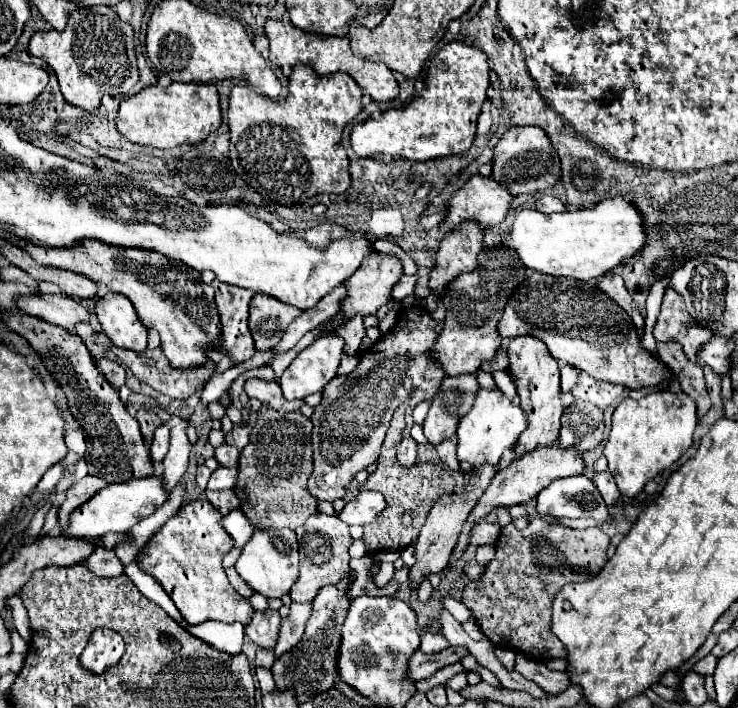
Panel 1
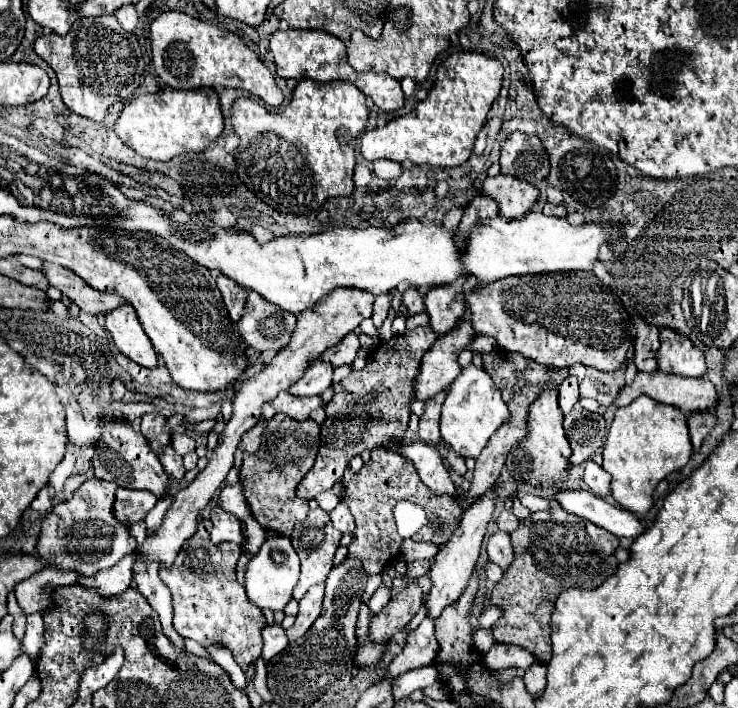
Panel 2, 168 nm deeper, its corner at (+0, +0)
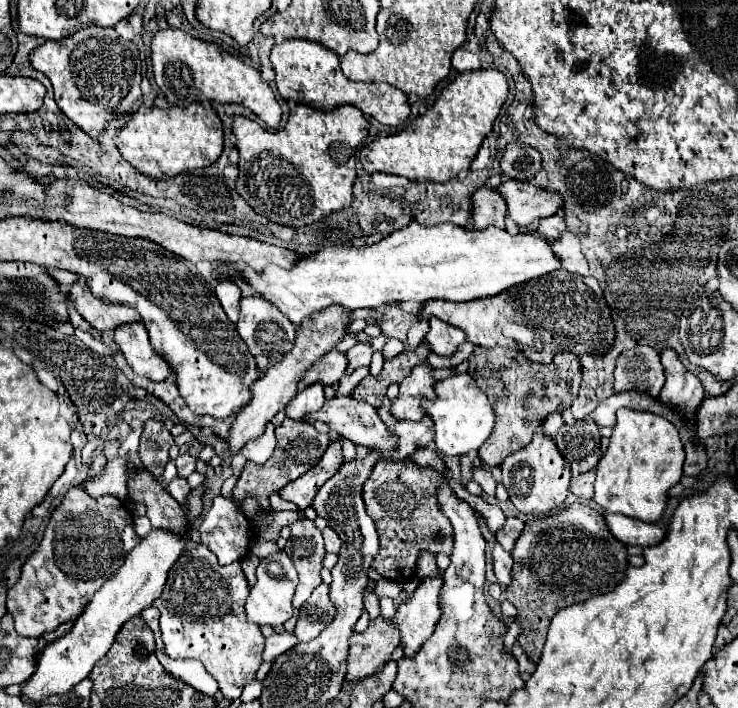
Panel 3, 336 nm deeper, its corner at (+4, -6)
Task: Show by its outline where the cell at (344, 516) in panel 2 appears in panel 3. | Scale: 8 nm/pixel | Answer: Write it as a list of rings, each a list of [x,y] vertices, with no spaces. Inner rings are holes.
[[[324,528],[322,530],[322,536],[324,536],[324,546],[326,546],[326,550],[328,552],[336,552],[338,554],[338,550],[340,550],[340,544],[342,544],[342,540],[340,540],[340,536],[338,536],[338,532],[334,532],[334,528]]]

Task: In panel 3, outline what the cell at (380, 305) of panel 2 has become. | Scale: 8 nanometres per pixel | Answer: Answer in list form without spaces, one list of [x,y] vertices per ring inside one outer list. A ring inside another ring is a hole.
[[[356,344],[356,346],[352,346],[348,352],[348,372],[352,372],[352,370],[356,370],[356,368],[360,368],[360,366],[370,366],[370,360],[372,360],[372,354],[374,354],[374,350],[372,350],[372,346],[370,344]]]

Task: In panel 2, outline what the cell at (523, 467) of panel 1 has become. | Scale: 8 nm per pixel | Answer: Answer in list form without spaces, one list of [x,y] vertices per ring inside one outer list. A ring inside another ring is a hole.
[[[486,492],[482,498],[478,498],[470,508],[464,510],[460,526],[456,528],[456,532],[452,534],[452,538],[440,546],[438,554],[432,560],[430,566],[430,580],[432,580],[432,588],[428,594],[424,594],[424,606],[426,606],[426,618],[436,620],[442,610],[450,604],[454,604],[458,600],[458,596],[462,594],[464,586],[468,584],[470,574],[474,572],[474,566],[478,562],[480,556],[480,546],[482,546],[482,538],[484,538],[484,528],[488,526],[490,518],[494,512],[494,496],[492,492]]]

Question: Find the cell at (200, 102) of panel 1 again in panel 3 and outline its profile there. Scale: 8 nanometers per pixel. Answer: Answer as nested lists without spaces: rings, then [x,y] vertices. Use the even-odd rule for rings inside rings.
[[[200,102],[172,108],[140,108],[130,114],[128,122],[116,136],[120,154],[142,174],[150,178],[172,178],[186,170],[210,166],[222,152],[222,122],[214,108],[204,108]]]

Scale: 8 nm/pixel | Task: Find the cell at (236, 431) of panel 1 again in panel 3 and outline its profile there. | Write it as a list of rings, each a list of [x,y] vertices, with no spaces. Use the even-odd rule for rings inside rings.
[[[268,424],[264,434],[254,438],[254,440],[248,440],[248,444],[242,446],[240,454],[246,458],[246,460],[252,460],[256,464],[264,464],[272,452],[274,452],[274,446],[276,446],[276,438],[274,438],[274,426]]]

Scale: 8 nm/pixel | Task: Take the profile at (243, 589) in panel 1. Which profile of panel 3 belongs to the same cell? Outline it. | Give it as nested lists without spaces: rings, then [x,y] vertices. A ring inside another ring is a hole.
[[[248,552],[248,554],[240,560],[242,570],[244,570],[244,576],[246,576],[246,580],[248,580],[248,586],[250,586],[250,588],[256,584],[256,576],[254,576],[254,572],[256,572],[258,562],[260,562],[260,560],[258,560],[258,556],[254,556],[252,552]]]

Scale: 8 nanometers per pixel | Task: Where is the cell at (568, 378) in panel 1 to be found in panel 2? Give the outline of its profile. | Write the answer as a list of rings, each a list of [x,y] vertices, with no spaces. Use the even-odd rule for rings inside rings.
[[[568,376],[560,384],[560,388],[558,388],[558,406],[562,408],[564,416],[572,410],[572,406],[576,404],[576,400],[578,400],[578,382],[576,382],[574,376]]]

